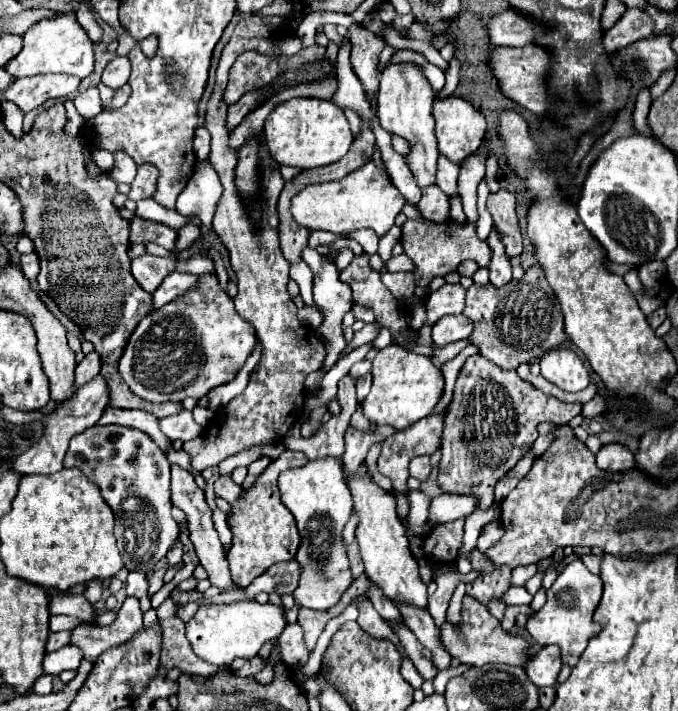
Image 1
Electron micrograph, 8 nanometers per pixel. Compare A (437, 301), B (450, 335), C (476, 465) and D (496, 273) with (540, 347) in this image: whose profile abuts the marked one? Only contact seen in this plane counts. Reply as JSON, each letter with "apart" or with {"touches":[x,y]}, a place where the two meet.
{"A":{"touches":[464,301]},"B":{"touches":[471,321]},"C":{"touches":[495,363]},"D":{"touches":[499,286]}}

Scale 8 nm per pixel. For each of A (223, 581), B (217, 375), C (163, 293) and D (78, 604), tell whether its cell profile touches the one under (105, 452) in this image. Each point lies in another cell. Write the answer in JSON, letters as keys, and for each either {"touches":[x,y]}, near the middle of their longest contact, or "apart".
{"A":{"touches":[169,486]},"B":"apart","C":"apart","D":"apart"}

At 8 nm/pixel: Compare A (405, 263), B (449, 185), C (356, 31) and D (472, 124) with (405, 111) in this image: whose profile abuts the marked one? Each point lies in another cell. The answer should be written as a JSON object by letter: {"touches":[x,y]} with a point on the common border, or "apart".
{"A":"apart","B":{"touches":[436,169]},"C":{"touches":[376,94]},"D":{"touches":[434,127]}}

